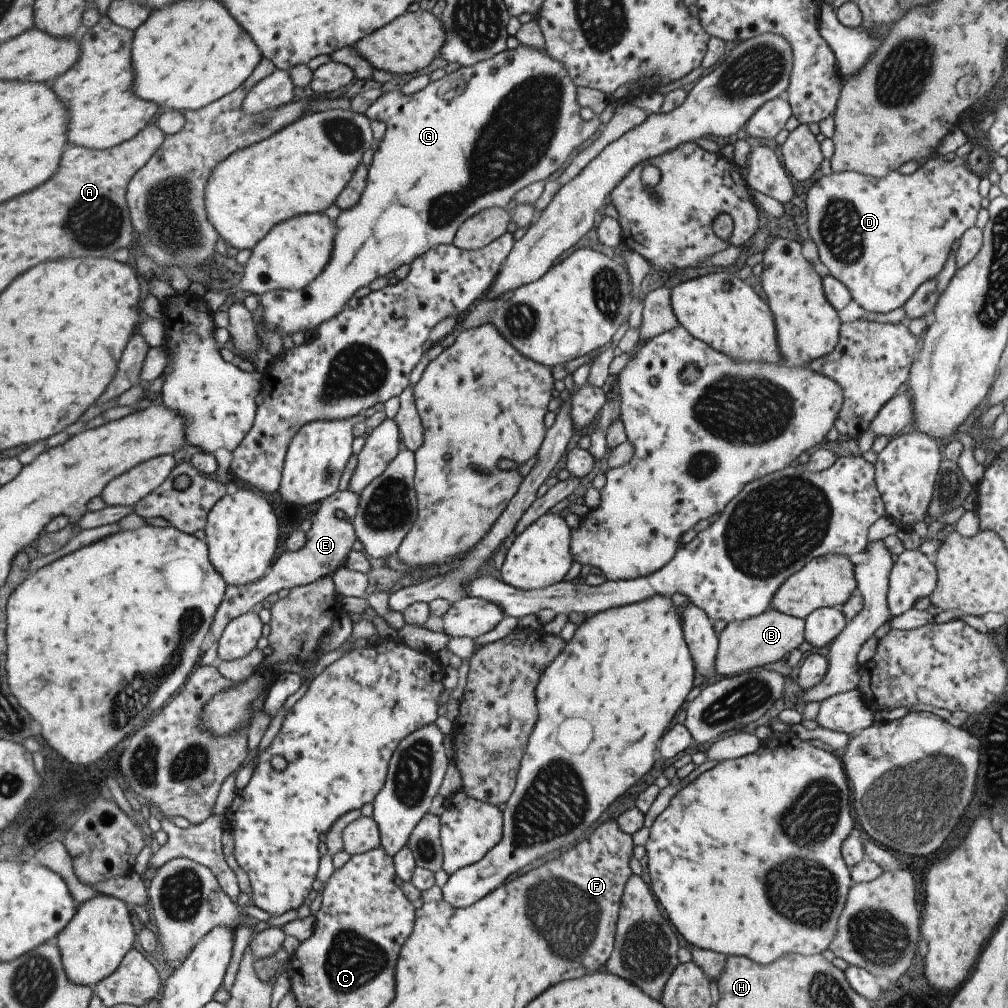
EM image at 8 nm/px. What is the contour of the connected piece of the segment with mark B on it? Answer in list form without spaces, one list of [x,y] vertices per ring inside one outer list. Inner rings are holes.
[[[772,607],[745,620],[726,623],[717,635],[718,647],[714,658],[714,673],[733,676],[761,668],[769,662],[781,660],[803,642],[804,620],[783,614]]]

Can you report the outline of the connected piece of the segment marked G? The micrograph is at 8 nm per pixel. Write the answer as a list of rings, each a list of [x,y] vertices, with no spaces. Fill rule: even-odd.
[[[523,45],[517,46],[515,50],[503,50],[503,52],[495,54],[493,58],[476,62],[468,67],[460,67],[454,72],[445,74],[441,79],[433,82],[429,81],[423,90],[419,90],[411,96],[405,96],[399,90],[382,92],[381,96],[365,110],[364,115],[365,118],[375,121],[376,124],[383,125],[384,134],[378,143],[377,150],[373,152],[369,168],[366,168],[367,180],[365,180],[365,188],[359,196],[357,204],[349,210],[340,210],[339,216],[333,221],[337,232],[333,236],[333,250],[331,250],[327,266],[303,290],[271,290],[271,292],[261,294],[259,296],[259,304],[263,308],[260,319],[261,326],[265,330],[277,332],[280,337],[290,336],[293,332],[301,332],[301,330],[317,328],[321,325],[321,322],[337,316],[341,312],[341,308],[345,306],[345,302],[353,297],[353,292],[357,288],[367,286],[378,276],[385,276],[385,274],[389,274],[389,272],[403,264],[411,264],[414,258],[421,256],[429,248],[452,244],[455,231],[464,220],[487,208],[503,208],[512,199],[513,194],[517,190],[521,190],[523,186],[527,186],[531,182],[537,182],[537,180],[544,181],[549,174],[554,174],[561,168],[563,162],[567,160],[567,156],[574,152],[577,146],[586,141],[590,135],[601,127],[597,116],[593,116],[587,121],[581,120],[579,109],[575,85],[571,82],[571,78],[567,76],[565,66],[561,62],[551,60],[544,50]]]

